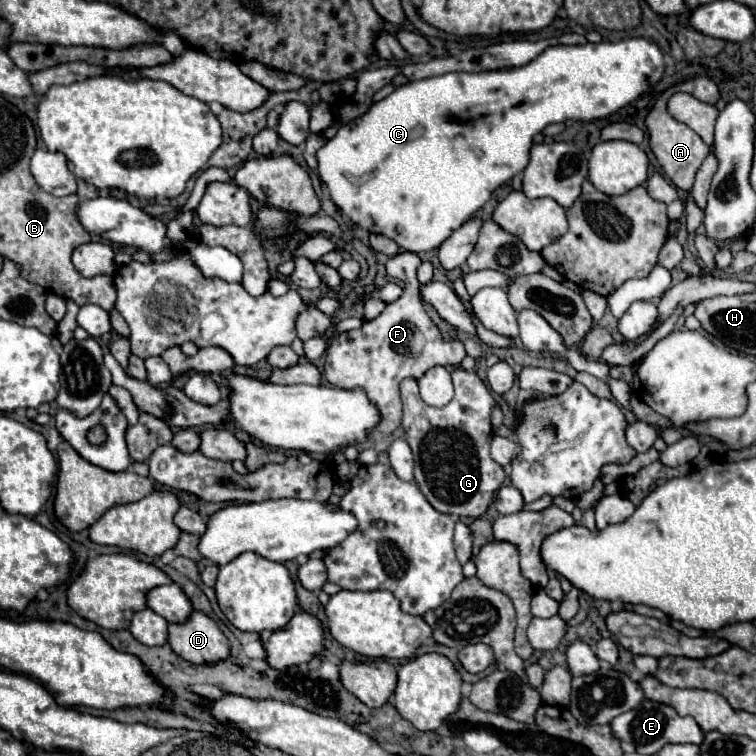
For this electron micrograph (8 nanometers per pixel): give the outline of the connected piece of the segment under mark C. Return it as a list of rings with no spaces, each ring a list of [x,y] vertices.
[[[624,38],[618,42],[598,42],[598,44],[584,44],[584,46],[550,46],[542,54],[538,54],[532,62],[520,66],[520,68],[506,68],[506,70],[490,70],[490,72],[448,72],[442,76],[432,76],[416,82],[408,82],[404,86],[398,86],[390,96],[386,96],[380,102],[374,102],[366,114],[360,118],[342,124],[334,138],[330,138],[318,152],[318,176],[322,184],[330,190],[332,202],[338,206],[342,216],[346,216],[354,226],[378,232],[388,238],[392,238],[400,248],[408,252],[428,252],[438,248],[454,230],[458,230],[478,208],[482,208],[492,192],[508,182],[512,176],[520,174],[530,156],[532,138],[542,132],[548,124],[564,122],[564,120],[600,120],[608,118],[616,110],[624,108],[626,104],[640,98],[648,88],[652,88],[664,74],[664,54],[658,44],[646,40],[646,38]]]

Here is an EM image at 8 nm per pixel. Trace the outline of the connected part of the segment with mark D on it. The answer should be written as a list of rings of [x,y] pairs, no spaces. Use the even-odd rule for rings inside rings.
[[[192,612],[184,624],[168,624],[168,644],[192,664],[212,664],[228,658],[228,640],[202,612]]]

